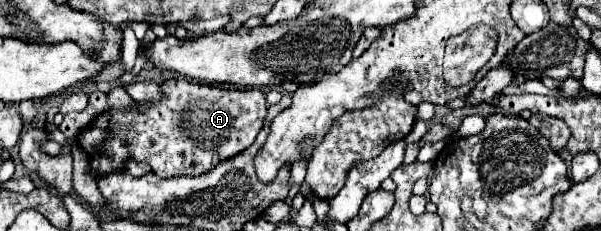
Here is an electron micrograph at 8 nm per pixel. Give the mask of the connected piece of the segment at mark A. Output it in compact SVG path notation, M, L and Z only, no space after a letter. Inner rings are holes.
M167 80L165 88L165 104L135 104L135 110L107 110L97 116L83 132L79 134L79 146L89 154L91 170L95 174L113 172L115 168L125 166L129 158L137 162L147 162L159 178L175 178L175 176L201 176L213 168L223 158L235 156L237 152L249 148L255 136L261 130L261 124L267 114L265 94L259 88L253 90L221 90L207 84L193 84L189 80Z

